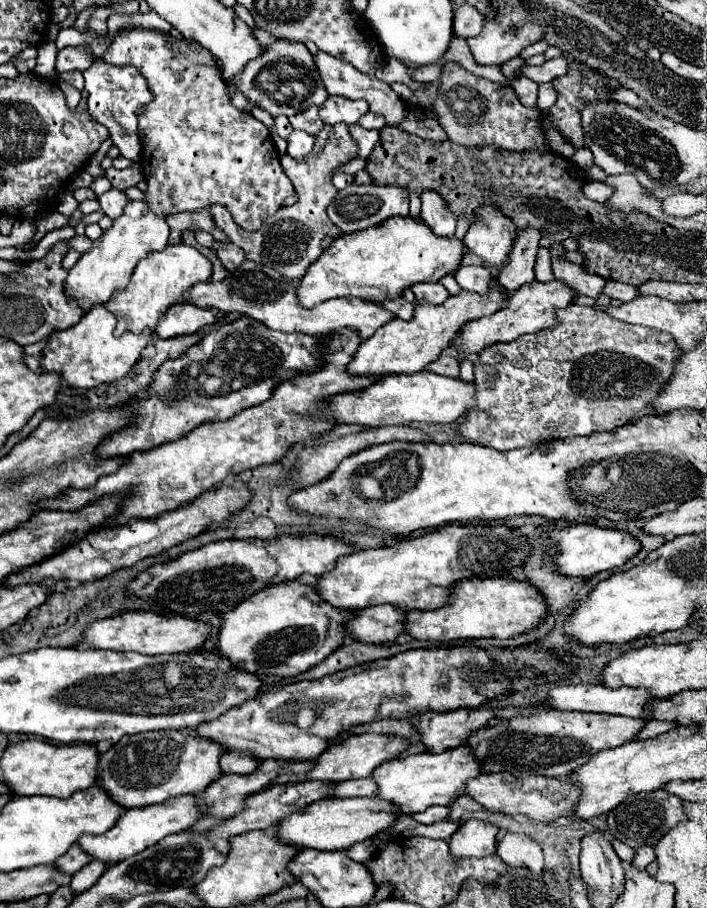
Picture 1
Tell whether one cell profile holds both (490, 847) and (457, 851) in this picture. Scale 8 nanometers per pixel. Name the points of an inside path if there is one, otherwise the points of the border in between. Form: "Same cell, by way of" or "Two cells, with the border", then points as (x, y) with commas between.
Same cell, by way of (475, 839)

